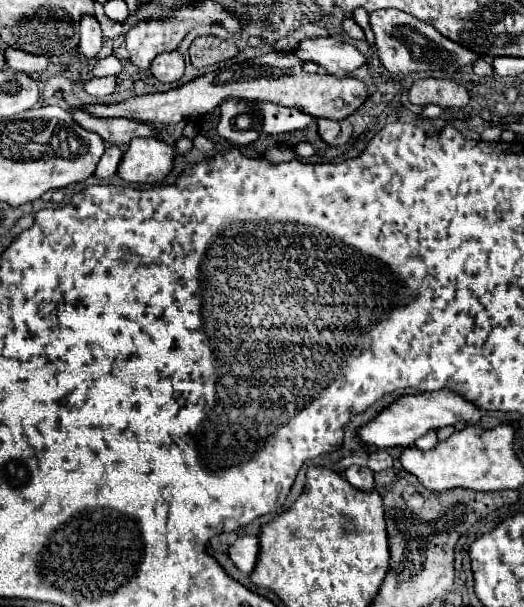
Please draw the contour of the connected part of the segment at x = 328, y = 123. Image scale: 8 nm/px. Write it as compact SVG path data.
M318 118L318 132L326 144L340 146L352 138L352 124L348 120L334 122L330 118Z

